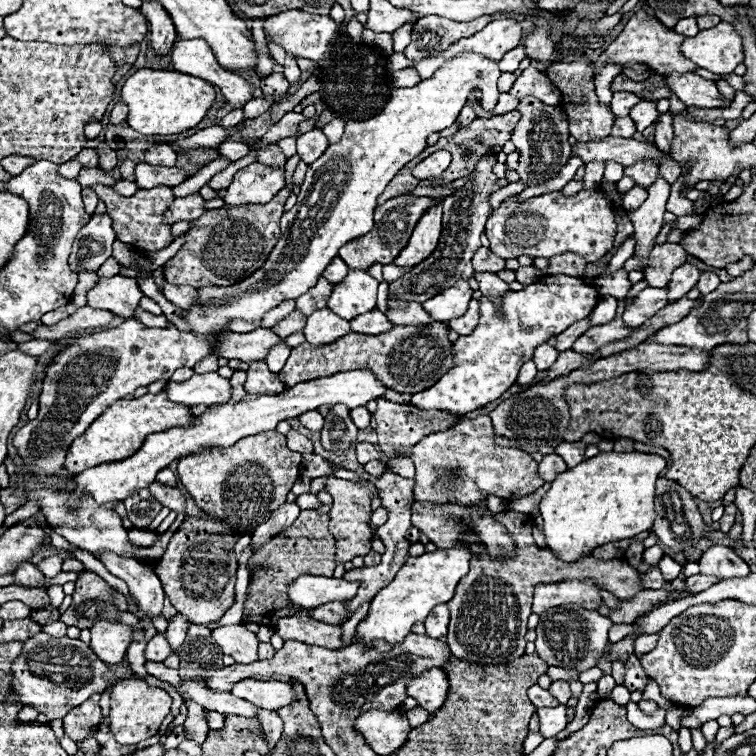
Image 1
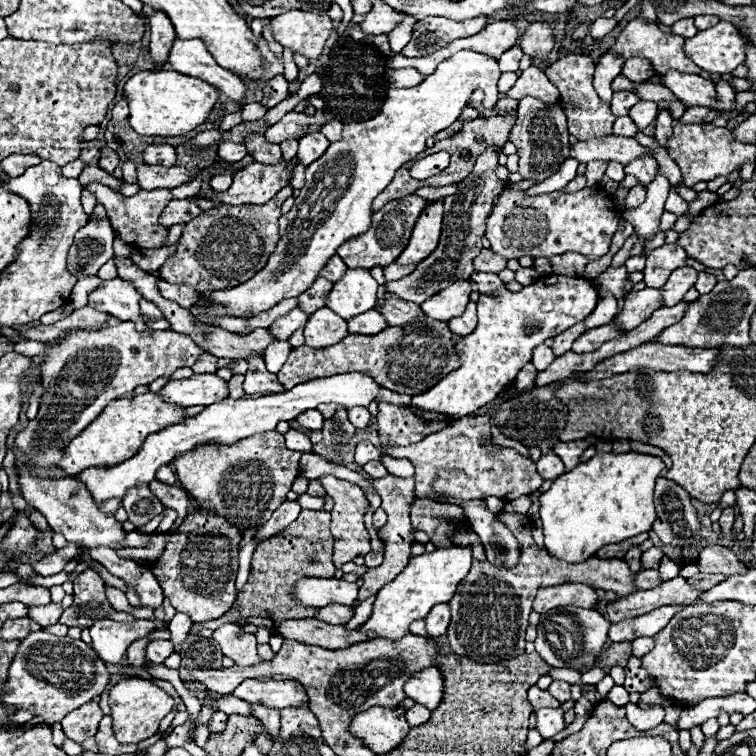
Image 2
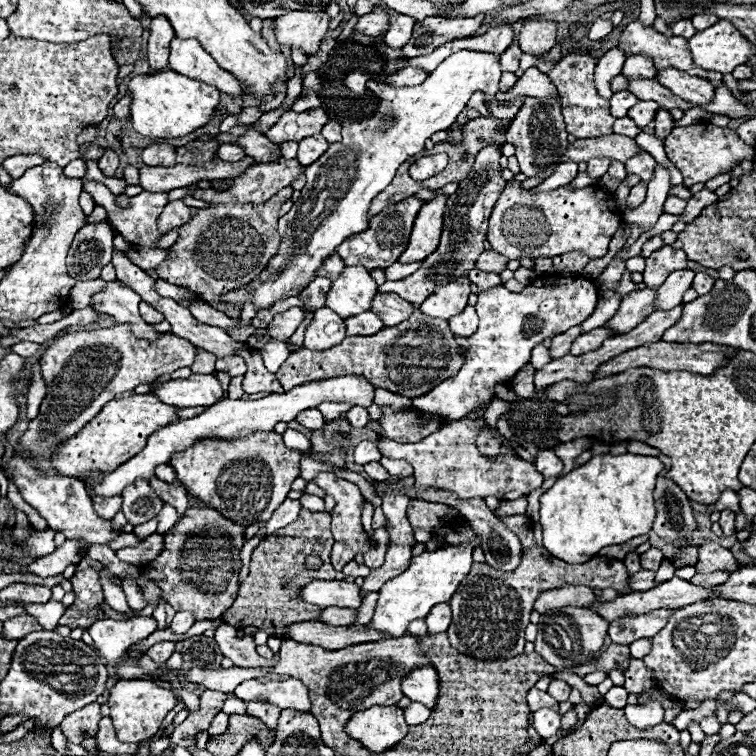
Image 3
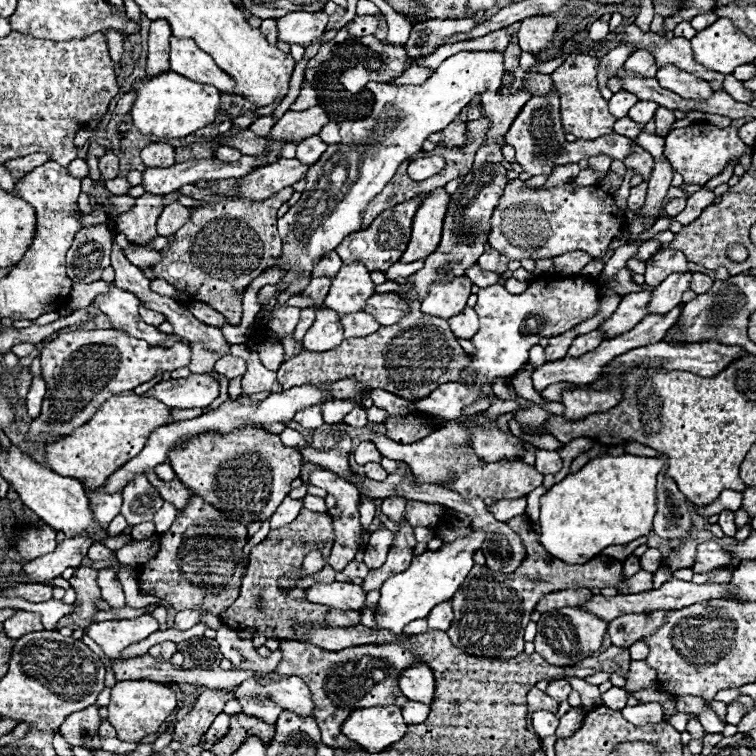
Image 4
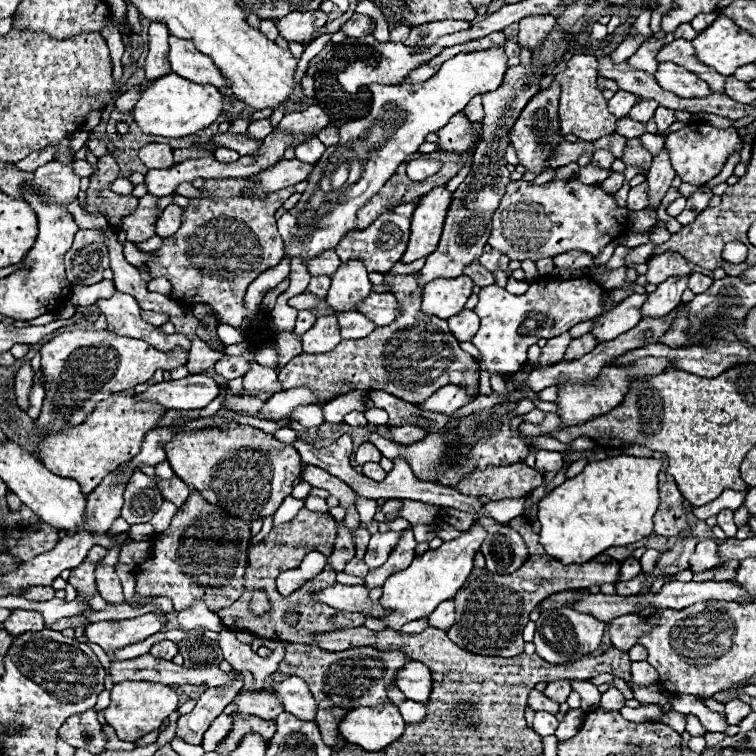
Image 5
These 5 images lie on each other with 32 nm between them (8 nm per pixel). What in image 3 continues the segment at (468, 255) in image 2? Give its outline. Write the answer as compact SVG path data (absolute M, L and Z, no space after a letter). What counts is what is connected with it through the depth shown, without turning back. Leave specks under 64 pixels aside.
M486 146L476 156L476 162L472 166L472 172L460 182L456 194L448 196L446 202L446 214L444 214L444 230L440 244L436 252L432 252L428 258L422 260L422 268L410 274L404 280L390 282L386 280L378 292L396 292L400 298L408 302L422 304L436 286L444 286L448 282L454 282L460 276L468 276L468 270L474 268L476 258L482 254L482 242L486 240L488 232L488 218L496 206L498 196L502 194L506 180L502 178L500 170L500 158L502 158L502 146Z

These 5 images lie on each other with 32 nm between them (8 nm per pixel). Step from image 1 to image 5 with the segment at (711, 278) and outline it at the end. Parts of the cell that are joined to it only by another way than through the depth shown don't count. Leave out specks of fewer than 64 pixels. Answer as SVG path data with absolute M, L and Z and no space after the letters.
M694 272L694 274L688 278L688 288L690 288L694 294L702 294L702 292L706 292L706 290L712 286L712 282L714 282L712 278Z

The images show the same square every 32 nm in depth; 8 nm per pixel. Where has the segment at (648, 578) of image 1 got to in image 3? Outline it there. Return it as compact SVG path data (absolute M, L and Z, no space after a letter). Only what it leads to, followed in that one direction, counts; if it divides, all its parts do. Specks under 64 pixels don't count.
M640 570L634 576L630 576L630 592L642 592L654 588L654 572Z

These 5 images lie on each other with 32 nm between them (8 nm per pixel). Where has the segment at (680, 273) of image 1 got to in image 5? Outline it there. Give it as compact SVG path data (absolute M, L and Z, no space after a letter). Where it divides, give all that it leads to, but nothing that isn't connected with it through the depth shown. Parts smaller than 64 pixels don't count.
M668 278L656 292L648 294L642 306L642 318L662 318L670 314L678 304L682 292L688 288L688 278Z

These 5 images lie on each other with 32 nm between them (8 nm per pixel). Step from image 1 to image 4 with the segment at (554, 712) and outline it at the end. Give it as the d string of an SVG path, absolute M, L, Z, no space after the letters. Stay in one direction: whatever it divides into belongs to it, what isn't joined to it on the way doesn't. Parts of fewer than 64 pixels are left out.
M538 710L532 714L532 724L534 724L534 730L540 738L546 738L546 736L552 736L558 728L558 718L556 714L552 712L546 712L546 710Z

